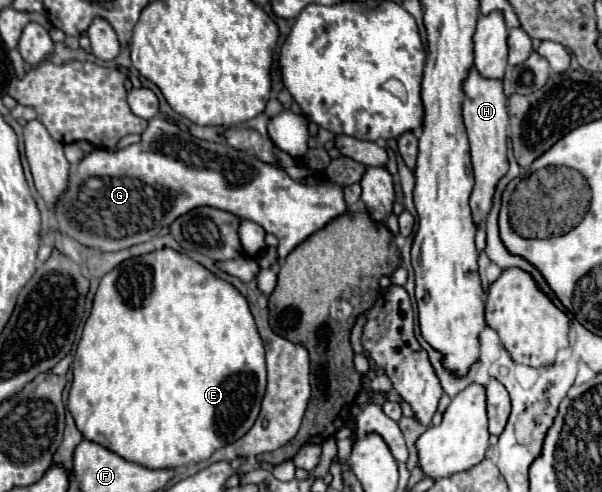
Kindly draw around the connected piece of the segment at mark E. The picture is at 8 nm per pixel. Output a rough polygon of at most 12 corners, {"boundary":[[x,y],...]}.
{"boundary":[[171,248],[103,276],[67,408],[153,470],[257,420],[245,298]]}

